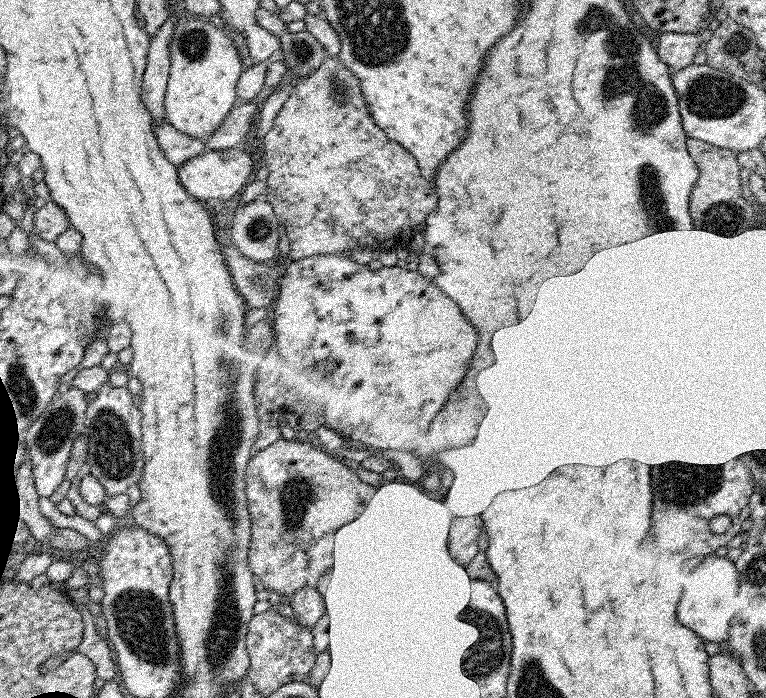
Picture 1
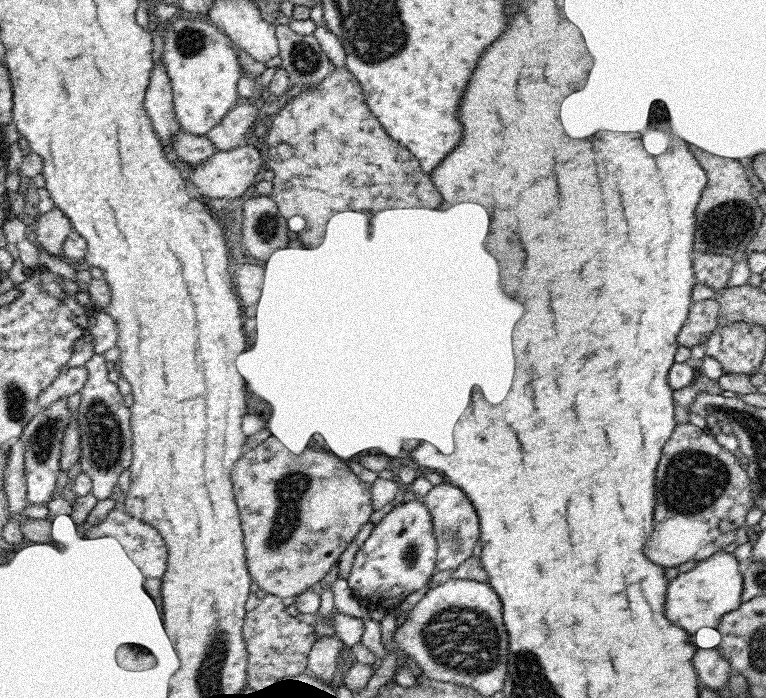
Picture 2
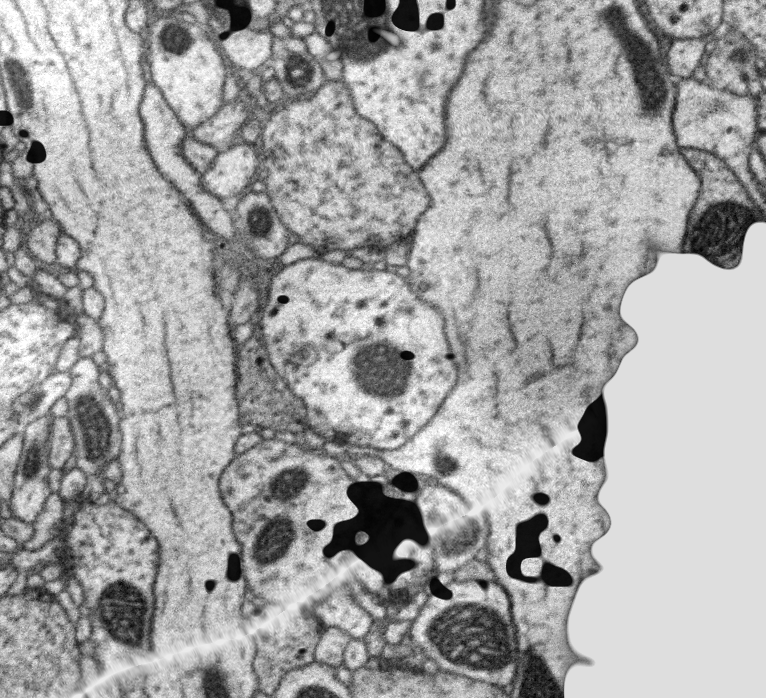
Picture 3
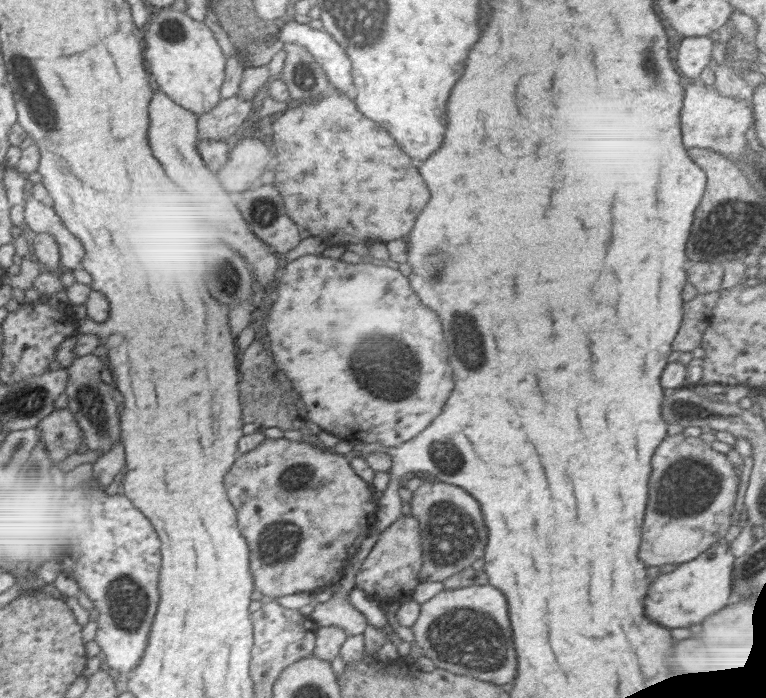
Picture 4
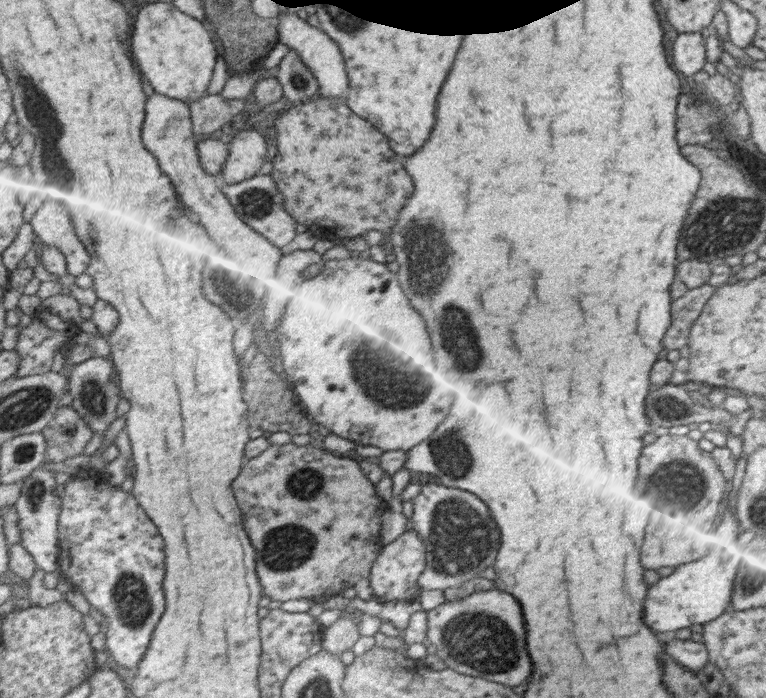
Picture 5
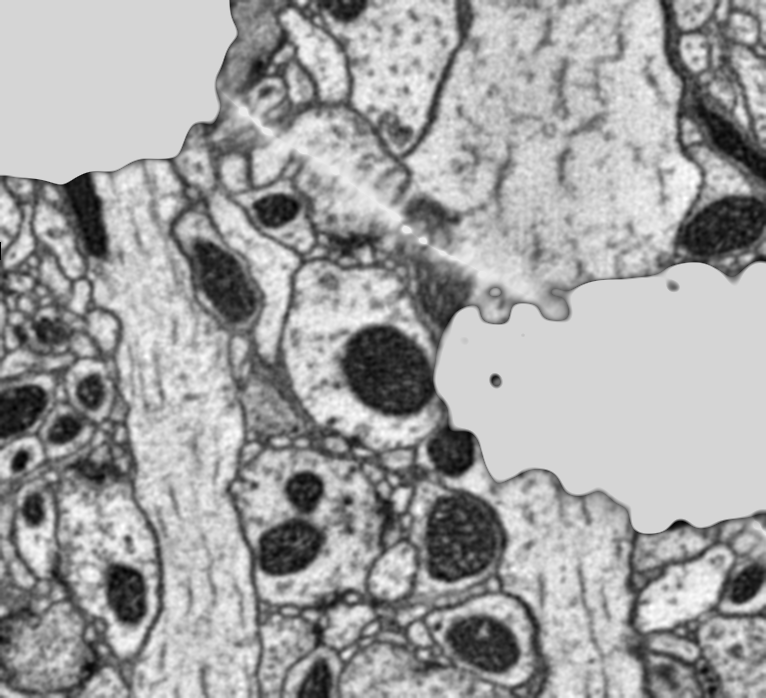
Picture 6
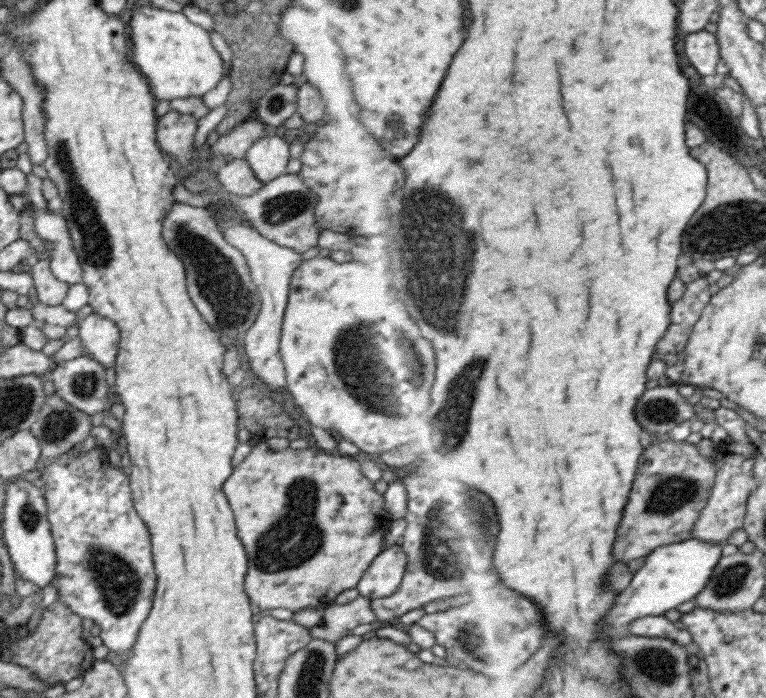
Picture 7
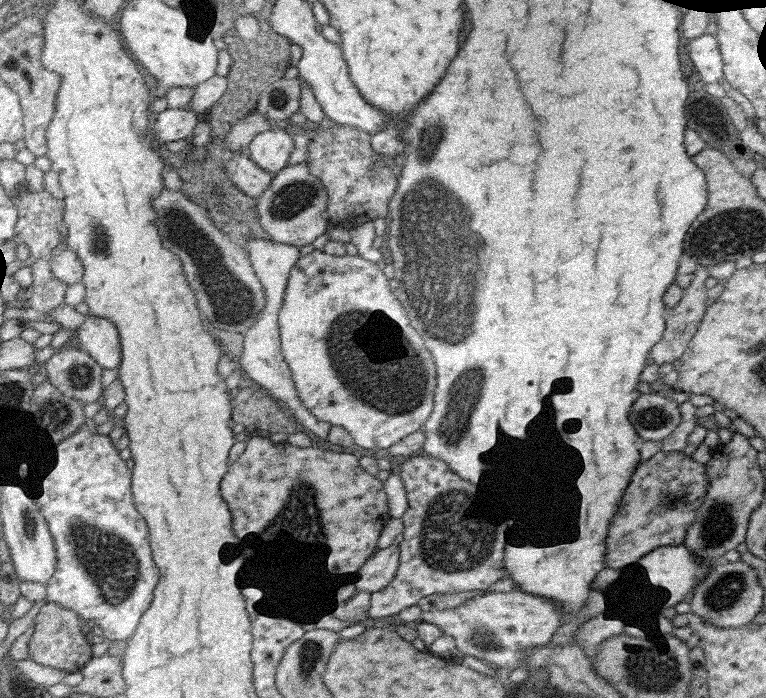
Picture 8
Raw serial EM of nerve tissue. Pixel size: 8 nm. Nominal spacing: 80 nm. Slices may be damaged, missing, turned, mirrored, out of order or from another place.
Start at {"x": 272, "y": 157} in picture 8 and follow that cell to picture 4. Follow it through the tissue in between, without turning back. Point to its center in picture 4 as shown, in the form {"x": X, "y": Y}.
{"x": 248, "y": 160}

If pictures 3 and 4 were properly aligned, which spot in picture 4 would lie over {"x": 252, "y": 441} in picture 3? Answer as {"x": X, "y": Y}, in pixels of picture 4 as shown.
{"x": 258, "y": 438}

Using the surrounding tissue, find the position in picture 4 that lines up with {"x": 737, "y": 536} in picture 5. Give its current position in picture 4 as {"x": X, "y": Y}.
{"x": 746, "y": 537}

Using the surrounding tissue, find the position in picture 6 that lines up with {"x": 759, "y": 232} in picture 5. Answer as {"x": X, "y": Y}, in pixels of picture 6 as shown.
{"x": 761, "y": 231}

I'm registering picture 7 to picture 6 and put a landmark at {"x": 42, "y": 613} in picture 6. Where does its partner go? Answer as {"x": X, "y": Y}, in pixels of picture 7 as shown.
{"x": 37, "y": 613}

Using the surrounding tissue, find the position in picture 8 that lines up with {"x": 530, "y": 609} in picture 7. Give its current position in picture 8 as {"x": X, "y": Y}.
{"x": 532, "y": 614}

